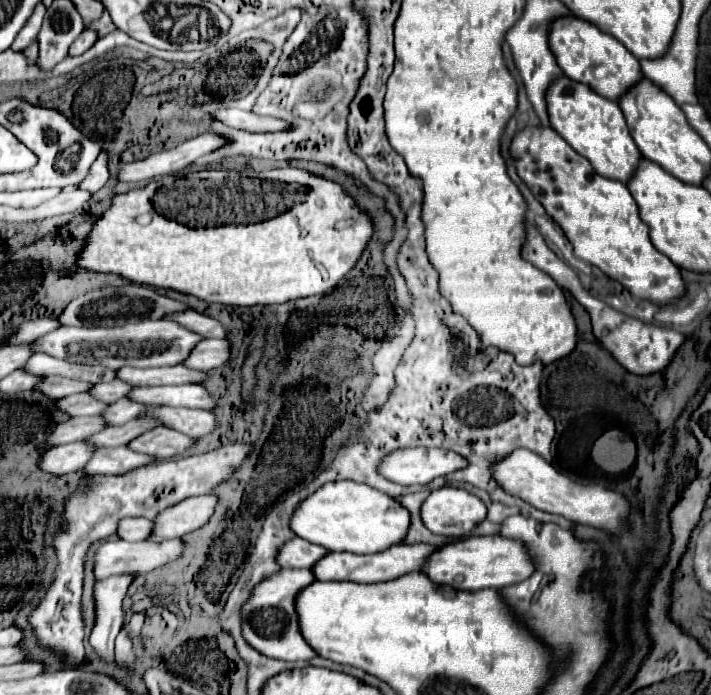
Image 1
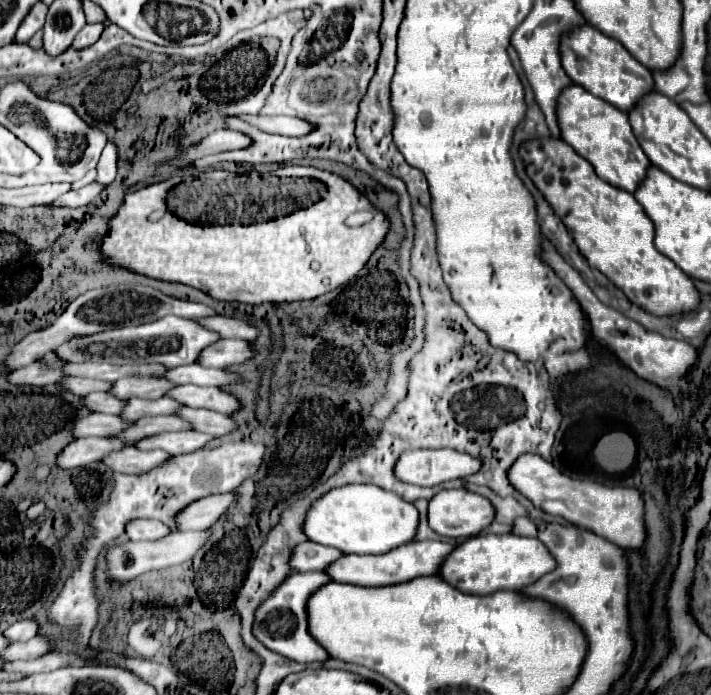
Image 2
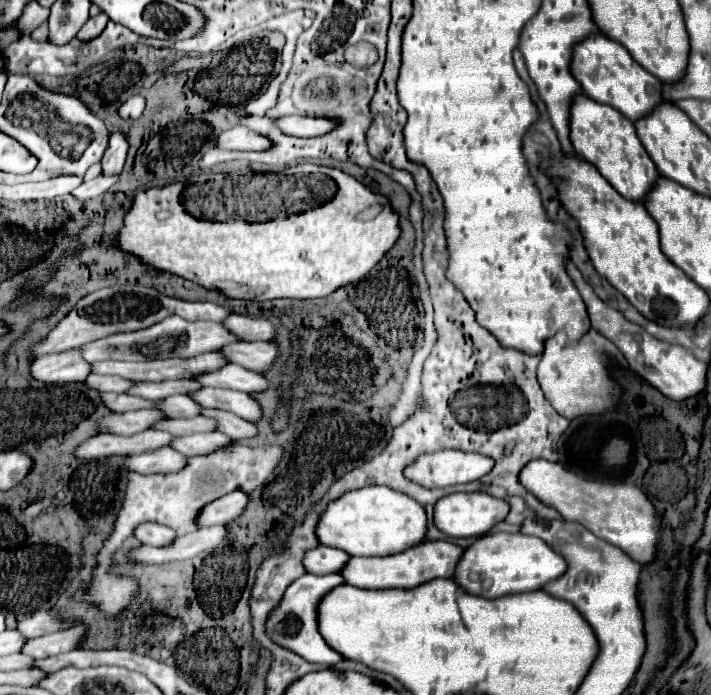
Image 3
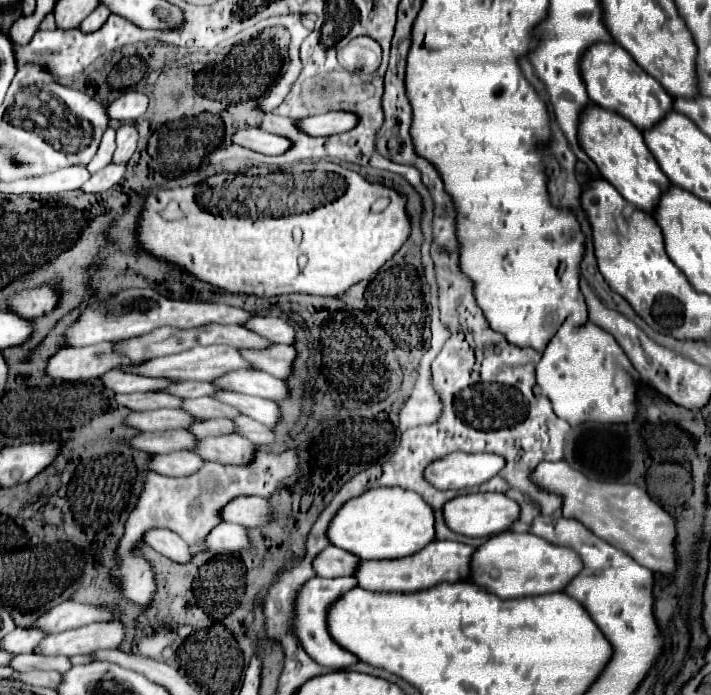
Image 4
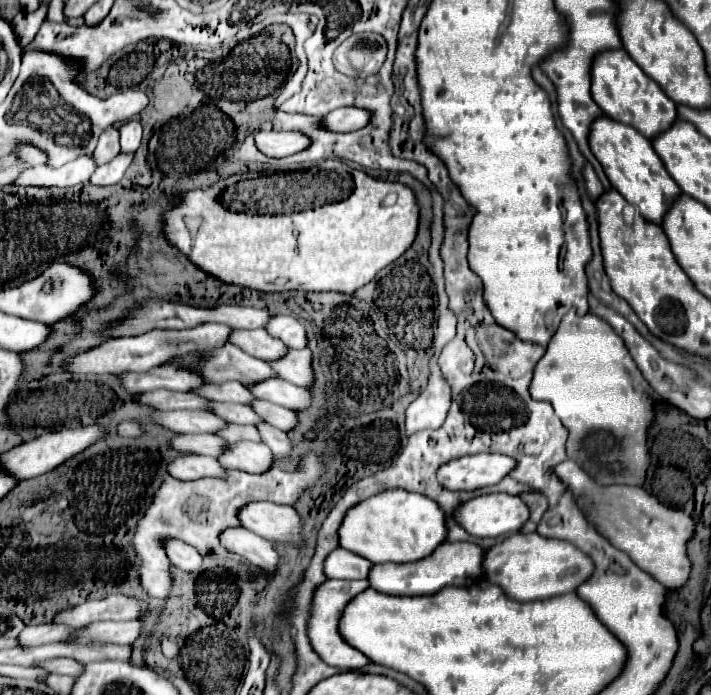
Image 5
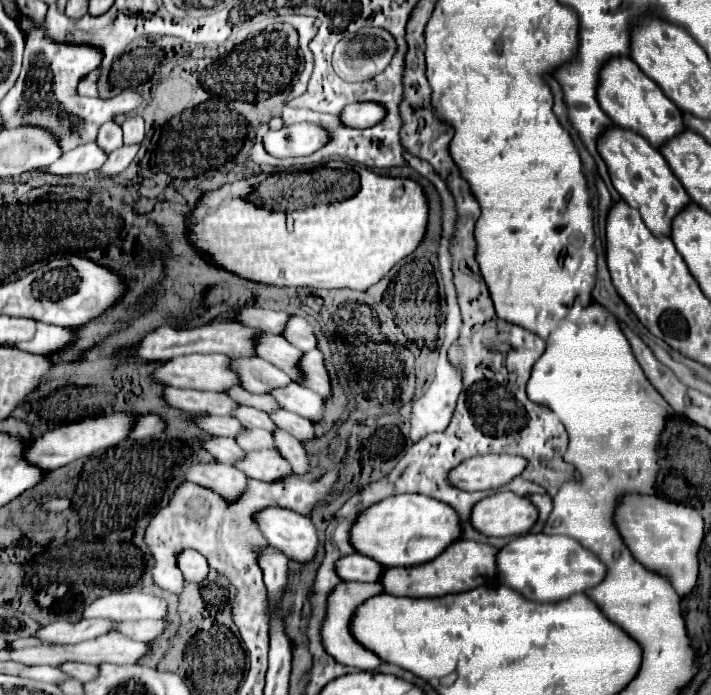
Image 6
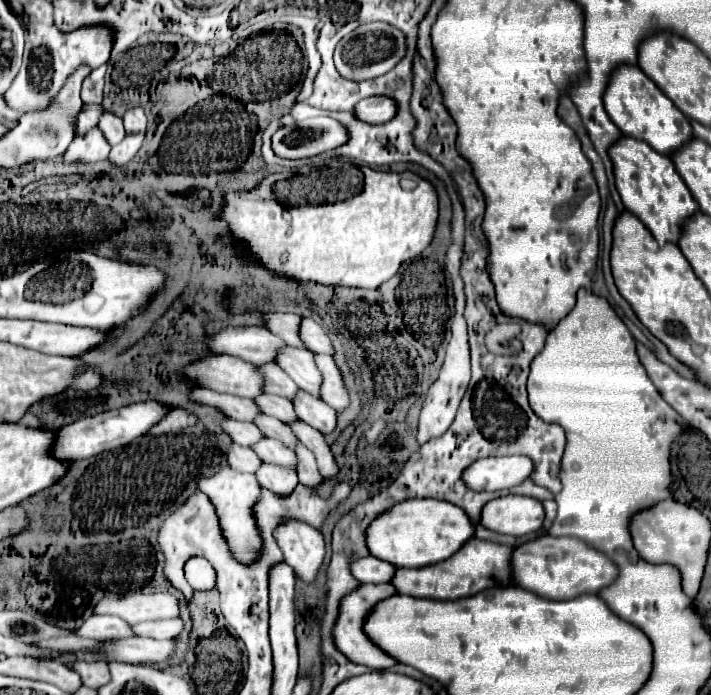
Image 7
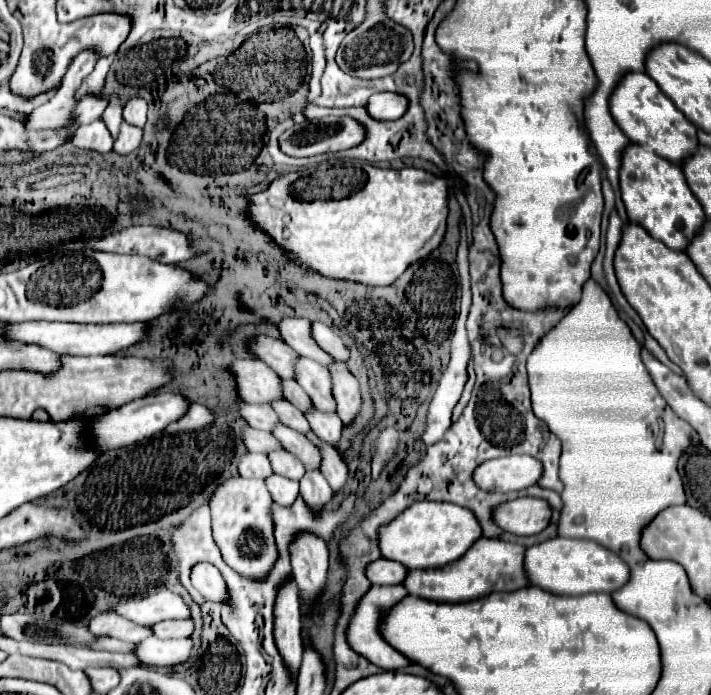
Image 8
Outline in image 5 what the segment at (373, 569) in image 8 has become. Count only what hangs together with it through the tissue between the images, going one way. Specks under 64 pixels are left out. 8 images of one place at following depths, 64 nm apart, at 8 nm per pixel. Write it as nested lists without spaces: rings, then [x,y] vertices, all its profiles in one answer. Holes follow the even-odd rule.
[[[344,548],[332,550],[324,560],[324,576],[340,580],[366,580],[372,564]]]

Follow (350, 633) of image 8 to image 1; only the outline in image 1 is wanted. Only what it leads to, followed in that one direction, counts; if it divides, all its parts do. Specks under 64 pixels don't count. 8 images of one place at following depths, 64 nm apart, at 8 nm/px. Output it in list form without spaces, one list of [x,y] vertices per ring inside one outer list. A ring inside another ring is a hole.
[[[280,568],[278,572],[264,576],[264,580],[252,588],[250,598],[240,608],[240,612],[242,612],[242,636],[254,650],[276,660],[306,662],[316,656],[316,652],[308,648],[300,634],[298,616],[294,610],[296,594],[310,582],[314,582],[314,576],[306,568]]]

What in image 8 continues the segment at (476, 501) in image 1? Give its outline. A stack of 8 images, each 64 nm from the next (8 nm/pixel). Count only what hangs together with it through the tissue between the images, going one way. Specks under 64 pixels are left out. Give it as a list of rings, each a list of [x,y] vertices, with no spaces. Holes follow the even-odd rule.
[[[530,496],[508,500],[492,508],[494,524],[500,530],[518,536],[530,536],[542,532],[550,522],[550,514],[552,510],[546,500]]]

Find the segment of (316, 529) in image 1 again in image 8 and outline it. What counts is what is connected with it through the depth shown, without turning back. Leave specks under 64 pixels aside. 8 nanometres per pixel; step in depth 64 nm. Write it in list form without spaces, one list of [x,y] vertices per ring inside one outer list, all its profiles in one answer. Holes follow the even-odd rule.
[[[418,502],[408,506],[392,522],[378,530],[378,548],[382,558],[404,564],[406,568],[438,568],[458,560],[478,538],[482,528],[476,516],[462,506],[450,502]],[[396,552],[396,554],[386,554]]]

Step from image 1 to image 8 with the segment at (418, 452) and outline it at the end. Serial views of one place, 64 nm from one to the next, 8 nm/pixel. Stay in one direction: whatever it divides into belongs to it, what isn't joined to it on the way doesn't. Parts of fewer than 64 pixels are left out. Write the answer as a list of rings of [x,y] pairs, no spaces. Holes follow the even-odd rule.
[[[506,456],[486,460],[476,468],[472,480],[486,492],[514,492],[528,488],[542,476],[542,464],[532,456]]]

